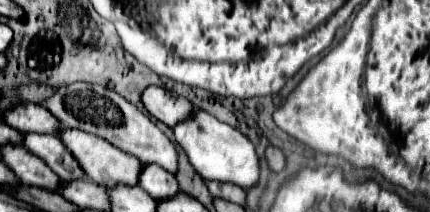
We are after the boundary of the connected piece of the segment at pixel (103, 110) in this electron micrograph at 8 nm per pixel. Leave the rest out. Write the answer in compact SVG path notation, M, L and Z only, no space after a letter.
M90 83L64 85L54 91L54 97L48 101L46 107L52 115L56 115L58 121L62 121L66 129L80 129L96 137L102 137L120 151L138 157L146 165L156 163L170 173L178 171L176 145L156 127L156 123L150 121L150 117L146 117L138 107L128 103L122 95L118 95L112 89Z

